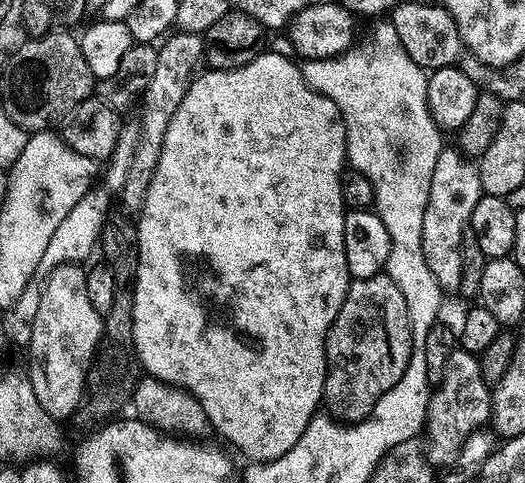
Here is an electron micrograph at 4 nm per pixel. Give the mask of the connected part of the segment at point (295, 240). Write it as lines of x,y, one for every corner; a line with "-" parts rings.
263,52
255,60
243,64
243,68
234,70
206,69
194,77
193,83
187,88
187,96
183,96
183,104
175,108
175,116
171,116
171,124
167,124
167,136
163,136
163,152
159,156
159,164
153,173
151,184
147,188
145,202
141,205
137,222
137,240
135,236
135,249
137,251
137,279
133,282
133,335
135,336
135,348
137,358
141,361
141,369
150,378
158,378
172,386
183,388
188,394
193,394
199,404
203,404
203,412
207,412
207,420
214,431
218,430
231,445
246,454
246,459
258,462
274,462
283,452
287,452
303,436
303,428
318,413
325,396
325,338
329,335
329,325
335,320
341,305
345,303
345,297
349,291
350,276
347,268
347,252
343,248
343,224
347,207
341,191
341,175
346,165
345,153
345,121
341,110
327,96
323,96
315,88
307,84
307,80
301,75
300,65
292,57
285,54

